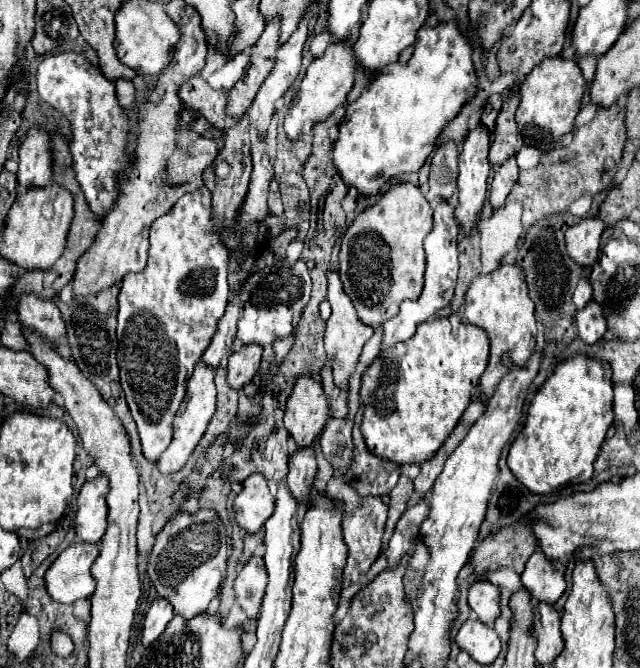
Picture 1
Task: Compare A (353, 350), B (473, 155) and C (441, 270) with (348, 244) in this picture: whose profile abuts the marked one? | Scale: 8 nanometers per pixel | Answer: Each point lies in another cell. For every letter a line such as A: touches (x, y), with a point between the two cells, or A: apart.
A: touches (351, 302)
B: apart
C: touches (424, 267)

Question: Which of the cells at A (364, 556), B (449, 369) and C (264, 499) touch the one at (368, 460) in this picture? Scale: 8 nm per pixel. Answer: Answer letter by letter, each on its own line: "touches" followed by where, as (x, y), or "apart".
A: touches (348, 484)
B: touches (366, 442)
C: apart

